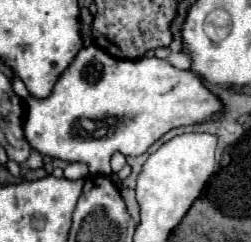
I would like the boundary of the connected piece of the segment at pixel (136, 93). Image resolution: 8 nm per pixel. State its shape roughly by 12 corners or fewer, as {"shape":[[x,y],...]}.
{"shape":[[75,56],[23,102],[27,144],[107,176],[221,114],[191,70]]}

